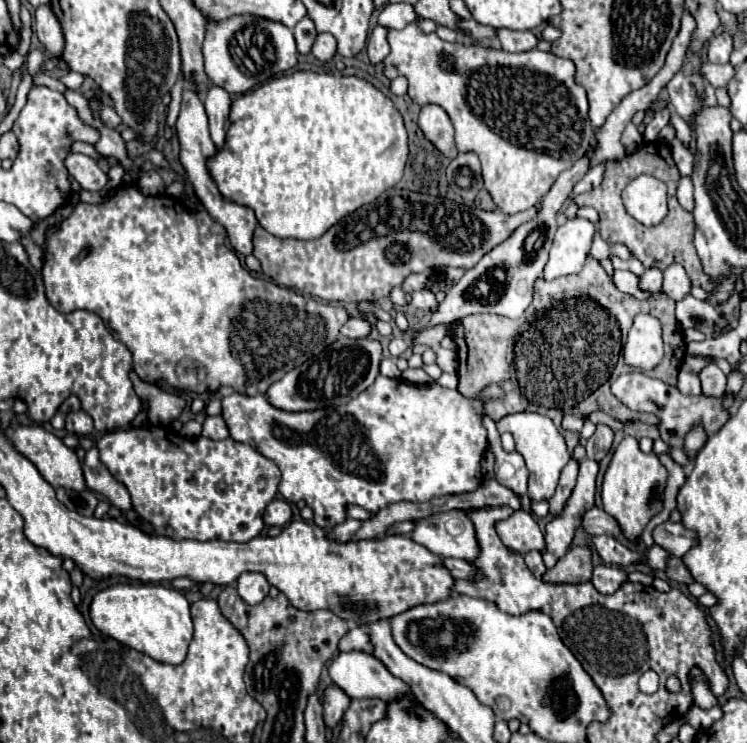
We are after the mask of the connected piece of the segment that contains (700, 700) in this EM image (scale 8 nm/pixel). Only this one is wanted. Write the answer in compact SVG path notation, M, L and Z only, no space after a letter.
M695 670L695 674L691 674L691 678L695 678L695 682L691 682L691 694L695 698L695 704L699 708L717 706L717 698L715 698L715 694L711 694L711 686L707 686L707 678L703 678L703 674L699 674L699 670Z

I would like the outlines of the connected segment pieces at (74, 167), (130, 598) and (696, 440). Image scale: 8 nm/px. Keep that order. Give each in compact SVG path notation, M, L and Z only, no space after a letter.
M71 152L65 158L65 168L69 174L81 184L81 188L91 192L101 192L107 184L107 174L97 166L97 162L91 156L75 154Z
M115 584L97 592L89 606L93 626L105 636L135 648L157 662L181 664L193 638L193 622L187 598L161 584Z
M691 430L691 434L687 434L683 450L685 450L685 454L687 454L689 464L693 464L693 462L695 462L693 458L697 456L697 452L703 448L703 444L705 444L705 442L707 442L707 434L703 434L703 430Z

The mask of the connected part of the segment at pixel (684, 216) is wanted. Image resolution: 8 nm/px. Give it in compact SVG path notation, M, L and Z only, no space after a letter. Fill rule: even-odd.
M647 142L637 152L627 154L623 160L607 162L607 170L605 170L605 178L603 178L601 186L593 188L587 194L577 194L573 198L573 202L577 206L595 208L599 212L601 238L607 240L609 244L615 244L615 242L625 244L631 250L631 254L643 262L643 266L667 268L671 262L681 262L681 264L689 264L689 270L699 270L701 262L699 262L699 256L695 254L695 246L693 246L693 216L691 216L691 212L681 208L681 204L675 198L677 182L679 182L679 170L673 162L671 148L665 144L659 144L659 142ZM639 174L651 174L655 178L661 178L661 180L665 180L665 184L669 188L669 214L659 226L647 228L647 226L635 222L623 208L621 192L627 186L627 182L637 178Z

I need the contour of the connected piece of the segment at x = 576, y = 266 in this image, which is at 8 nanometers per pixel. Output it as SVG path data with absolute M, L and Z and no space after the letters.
M585 218L567 220L555 234L549 262L545 266L543 278L553 280L559 276L577 274L589 254L595 236L595 224Z

